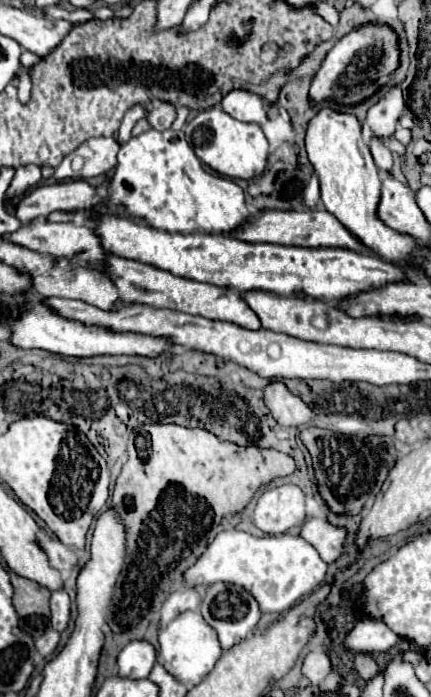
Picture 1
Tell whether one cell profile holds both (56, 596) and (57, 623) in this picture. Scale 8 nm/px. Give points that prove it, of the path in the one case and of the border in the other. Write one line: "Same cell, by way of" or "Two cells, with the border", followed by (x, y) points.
Same cell, by way of (62, 608)

